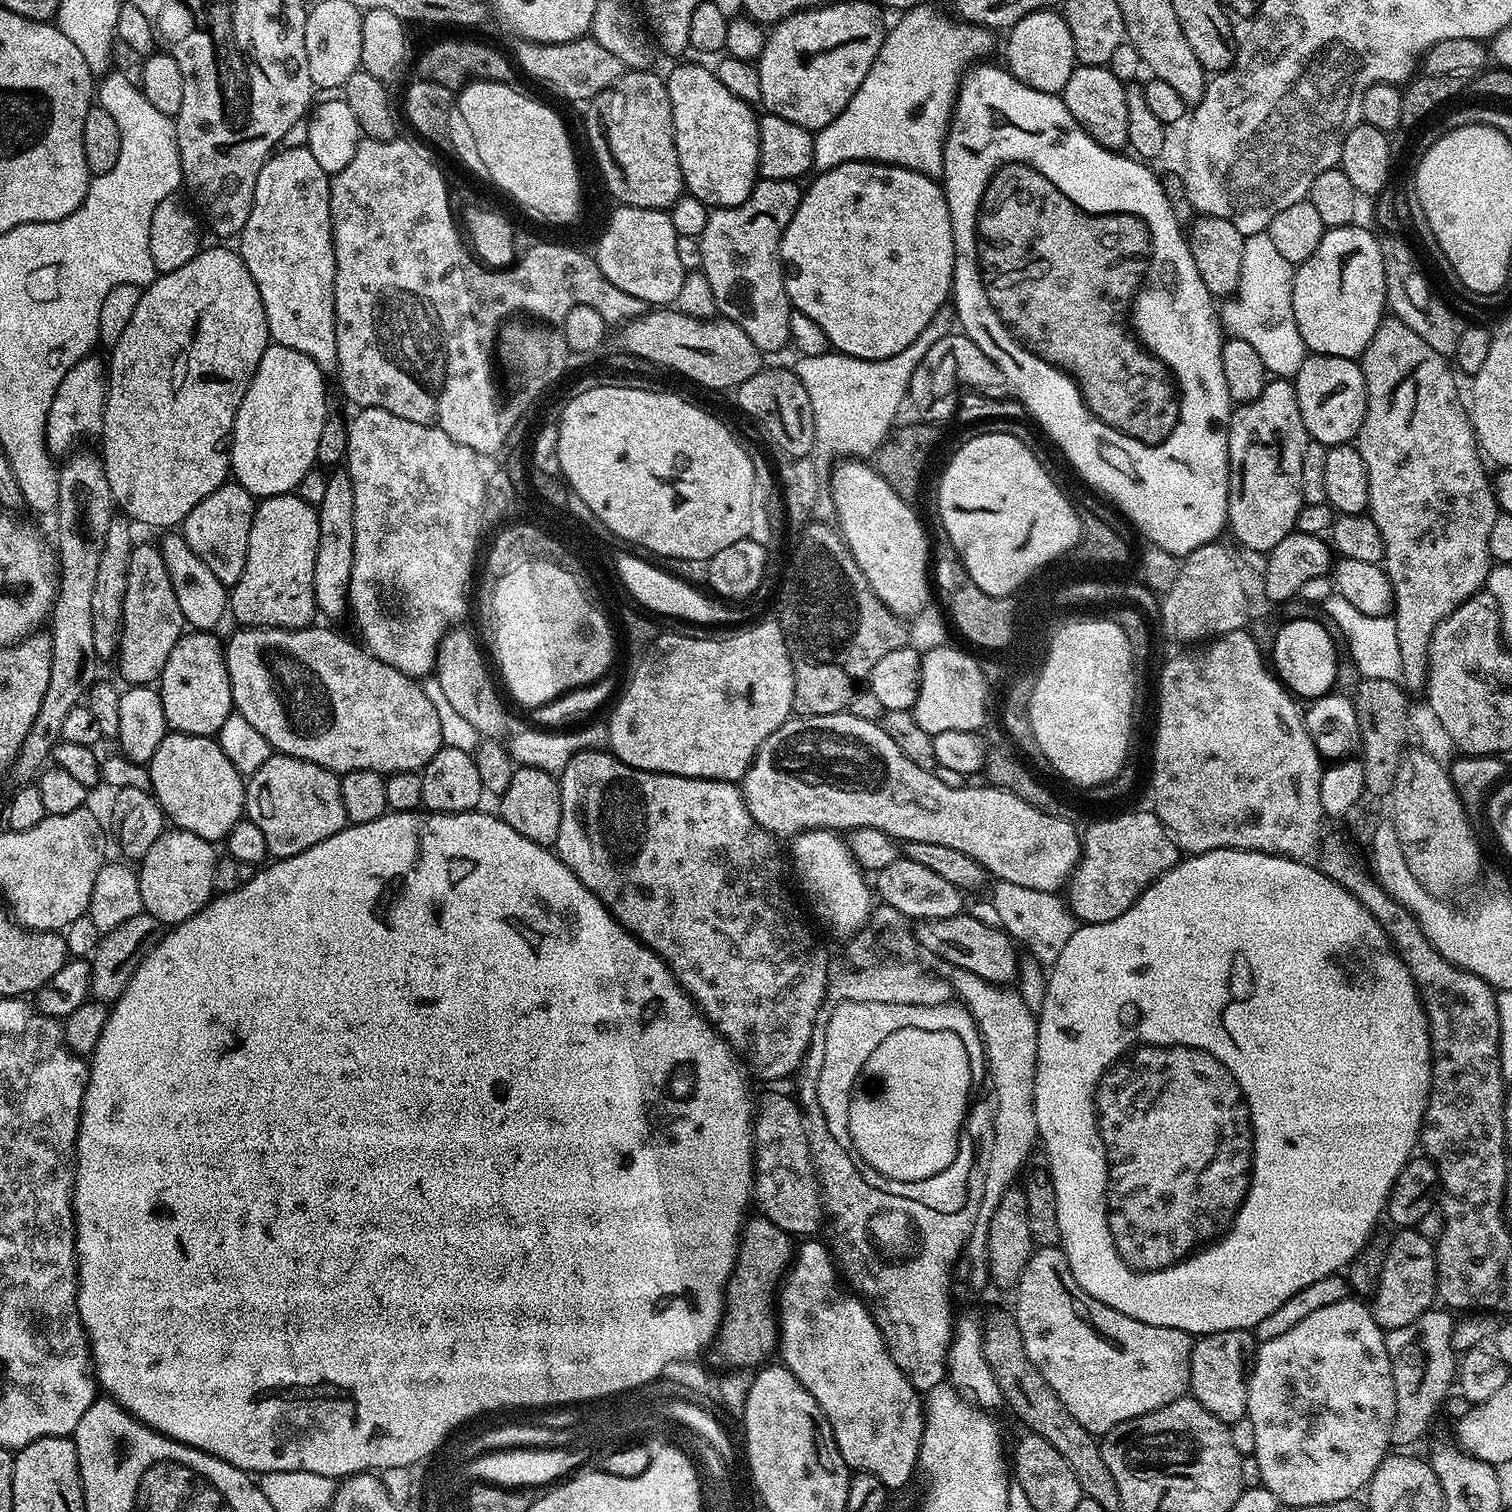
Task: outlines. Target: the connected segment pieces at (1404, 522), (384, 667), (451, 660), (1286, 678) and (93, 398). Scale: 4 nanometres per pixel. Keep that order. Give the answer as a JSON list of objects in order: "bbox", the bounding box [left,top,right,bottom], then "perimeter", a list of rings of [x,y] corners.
[{"bbox":[1354,318,1498,693],"perimeter":[[[1385,318],[1380,321],[1378,330],[1374,330],[1374,338],[1366,346],[1364,355],[1359,361],[1360,369],[1364,371],[1366,382],[1366,414],[1356,435],[1354,446],[1362,454],[1362,462],[1366,462],[1366,478],[1368,479],[1368,511],[1374,526],[1378,526],[1378,534],[1382,534],[1384,543],[1384,558],[1382,567],[1387,574],[1392,587],[1392,606],[1397,628],[1399,653],[1401,654],[1401,674],[1399,679],[1409,693],[1423,693],[1428,683],[1428,647],[1432,641],[1432,632],[1446,619],[1458,606],[1462,606],[1473,596],[1481,591],[1488,583],[1488,573],[1494,561],[1490,552],[1490,530],[1498,515],[1498,505],[1493,481],[1484,473],[1485,461],[1476,442],[1476,433],[1472,430],[1472,421],[1469,413],[1460,405],[1460,392],[1456,389],[1456,380],[1452,377],[1454,368],[1451,363],[1438,350],[1426,346],[1410,326],[1406,326],[1395,318]]]},{"bbox":[224,626,445,774],"perimeter":[[[244,626],[236,630],[240,632],[234,633],[229,638],[228,644],[226,640],[224,661],[228,667],[232,703],[235,711],[242,718],[246,718],[246,722],[250,722],[250,726],[254,726],[254,730],[258,730],[258,734],[262,734],[262,738],[266,738],[266,742],[270,742],[270,746],[277,753],[302,758],[306,762],[314,762],[318,766],[337,774],[343,774],[350,770],[370,770],[371,768],[381,774],[420,772],[428,765],[430,758],[434,758],[434,754],[438,754],[438,750],[445,747],[438,713],[434,710],[433,703],[430,702],[429,698],[426,698],[421,685],[413,677],[406,675],[405,672],[399,672],[394,666],[382,663],[377,656],[373,656],[367,648],[361,646],[357,641],[356,645],[354,641],[347,640],[346,637],[339,636],[338,633],[331,632],[328,628],[316,627],[291,629],[249,628]]]},{"bbox":[434,626,510,740],"perimeter":[[[464,626],[453,627],[442,638],[440,648],[436,651],[434,675],[442,684],[447,701],[474,726],[474,730],[479,732],[481,737],[500,740],[505,735],[510,716],[508,712],[504,713],[504,704],[496,693],[497,681],[494,676],[492,681],[492,676],[488,673],[488,664],[484,661],[475,638]]]},{"bbox":[1270,620,1336,698],"perimeter":[[[1316,620],[1286,621],[1276,632],[1270,660],[1280,683],[1297,697],[1317,698],[1333,691],[1332,683],[1336,680],[1336,644],[1331,634]]]},{"bbox":[44,354,108,458],"perimeter":[[[89,354],[70,366],[69,372],[62,378],[50,404],[46,418],[44,442],[53,457],[64,458],[77,447],[79,440],[101,431],[104,426],[104,404],[108,401],[108,381],[105,361],[100,361],[96,354]]]}]

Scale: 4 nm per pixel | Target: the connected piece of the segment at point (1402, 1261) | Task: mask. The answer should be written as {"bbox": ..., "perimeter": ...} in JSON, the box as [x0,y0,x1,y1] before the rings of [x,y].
{"bbox":[1370,1227,1436,1330],"perimeter":[[[1415,1227],[1397,1231],[1388,1242],[1386,1262],[1382,1262],[1382,1278],[1370,1300],[1372,1317],[1382,1330],[1401,1328],[1416,1323],[1429,1311],[1436,1294],[1436,1250],[1431,1239]]]}

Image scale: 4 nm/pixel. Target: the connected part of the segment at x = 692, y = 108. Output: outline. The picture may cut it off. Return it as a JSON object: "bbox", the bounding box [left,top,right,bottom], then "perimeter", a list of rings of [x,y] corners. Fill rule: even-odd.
{"bbox":[666,64,760,208],"perimeter":[[[700,64],[678,65],[672,73],[667,73],[666,83],[672,107],[678,162],[682,166],[685,189],[704,204],[718,208],[733,208],[746,202],[758,179],[760,121],[757,113],[752,113],[753,105],[730,94],[730,90],[726,90],[722,82],[718,82],[715,71],[711,67],[703,68]]]}

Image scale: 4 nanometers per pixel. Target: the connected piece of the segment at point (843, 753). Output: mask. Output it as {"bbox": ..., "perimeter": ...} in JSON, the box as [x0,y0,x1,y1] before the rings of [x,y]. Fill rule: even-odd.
{"bbox":[742,710,1082,893],"perimeter":[[[847,710],[788,719],[762,742],[742,781],[750,814],[777,838],[791,838],[810,828],[877,828],[900,842],[913,840],[954,847],[976,860],[996,880],[1018,882],[1018,886],[1030,886],[1030,890],[1059,893],[1080,863],[1082,836],[1078,828],[1076,832],[1073,821],[1052,817],[1006,790],[983,787],[951,788],[939,780],[935,771],[914,766],[877,721],[858,718]]]}

